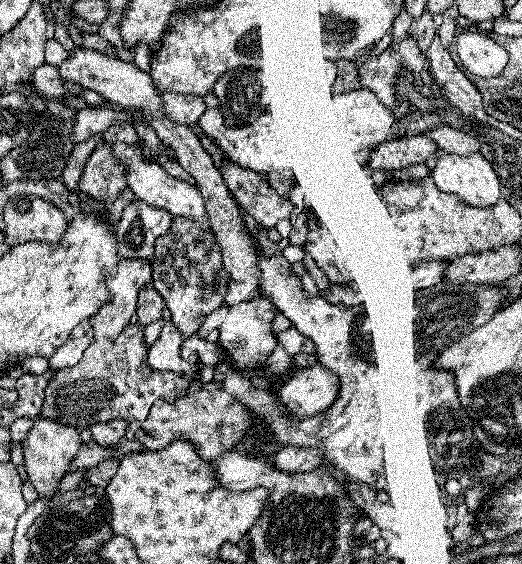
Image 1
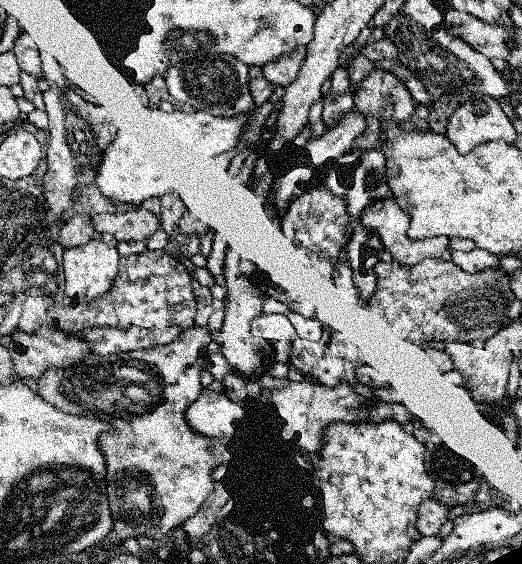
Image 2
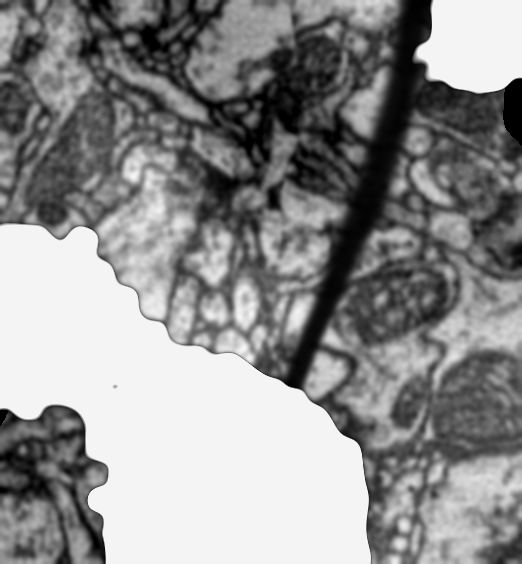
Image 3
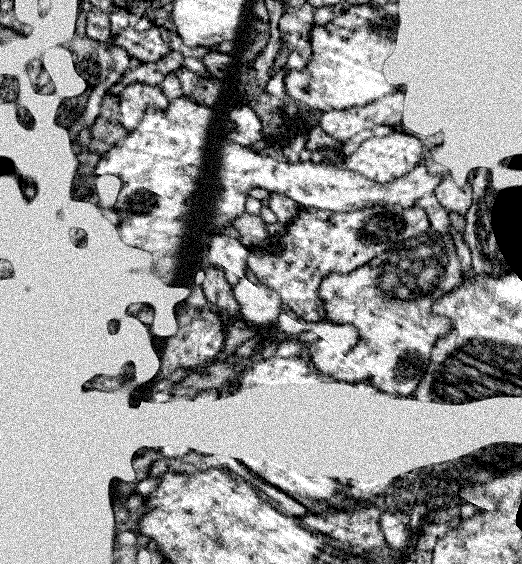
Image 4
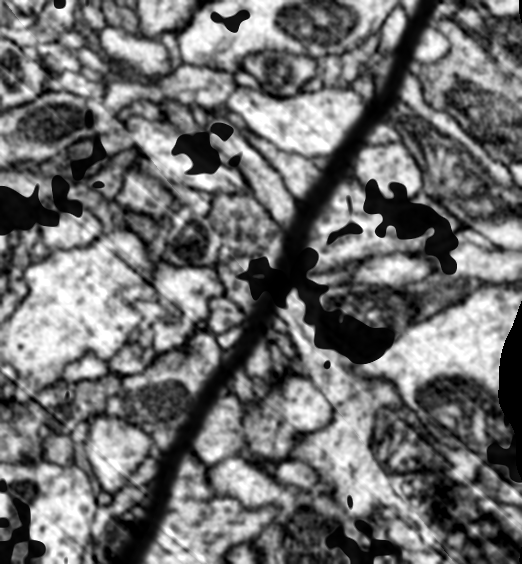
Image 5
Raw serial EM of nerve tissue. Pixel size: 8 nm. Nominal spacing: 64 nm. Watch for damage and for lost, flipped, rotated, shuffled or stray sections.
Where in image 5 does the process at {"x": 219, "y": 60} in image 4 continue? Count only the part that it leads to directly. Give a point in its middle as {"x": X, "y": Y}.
{"x": 312, "y": 125}

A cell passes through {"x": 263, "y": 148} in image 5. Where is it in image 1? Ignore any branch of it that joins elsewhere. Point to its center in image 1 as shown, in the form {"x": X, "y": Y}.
{"x": 252, "y": 192}

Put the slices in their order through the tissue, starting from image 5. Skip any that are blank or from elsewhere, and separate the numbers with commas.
5, 1, 2, 3, 4

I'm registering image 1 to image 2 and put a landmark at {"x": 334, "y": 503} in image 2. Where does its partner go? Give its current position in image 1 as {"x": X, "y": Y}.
{"x": 222, "y": 514}

